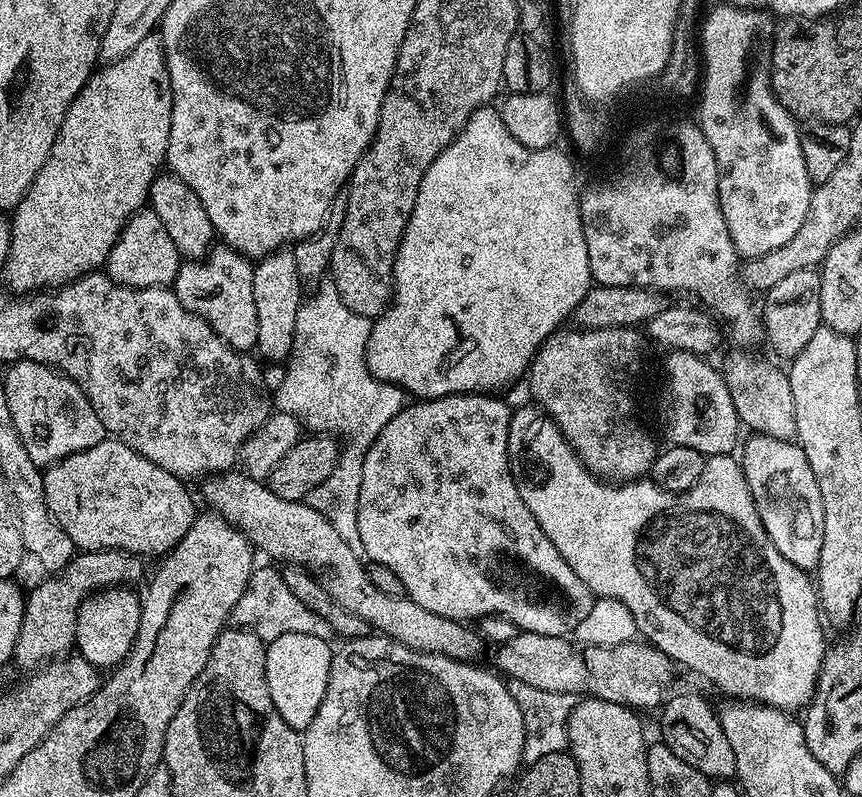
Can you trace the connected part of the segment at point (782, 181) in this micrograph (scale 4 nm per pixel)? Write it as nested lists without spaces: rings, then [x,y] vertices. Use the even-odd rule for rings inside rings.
[[[729,6],[729,8],[714,9],[708,17],[705,15],[702,20],[702,91],[698,96],[698,101],[700,100],[700,117],[698,117],[698,123],[700,129],[704,131],[705,138],[710,142],[710,146],[714,150],[714,158],[720,167],[718,190],[720,191],[722,214],[726,218],[726,230],[730,230],[730,238],[734,242],[736,251],[744,258],[766,256],[769,252],[778,250],[791,242],[794,236],[798,234],[798,230],[802,230],[802,222],[806,222],[806,214],[810,210],[814,187],[810,174],[806,170],[806,158],[802,154],[802,142],[800,141],[802,135],[801,125],[798,123],[796,117],[786,110],[786,106],[782,106],[778,102],[778,98],[772,89],[769,48],[774,35],[774,23],[772,24],[771,19],[773,20],[773,17],[767,11],[758,8]],[[764,116],[776,116],[776,132],[772,129],[771,122]]]

